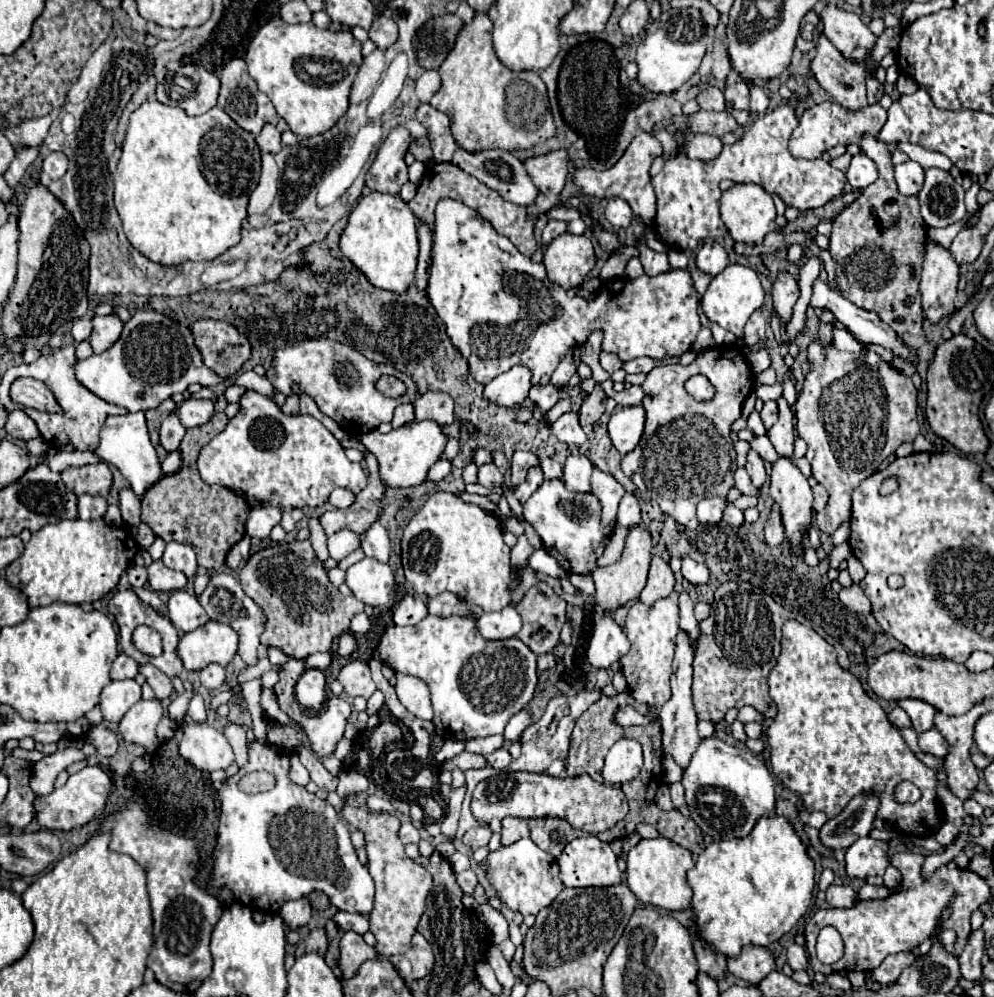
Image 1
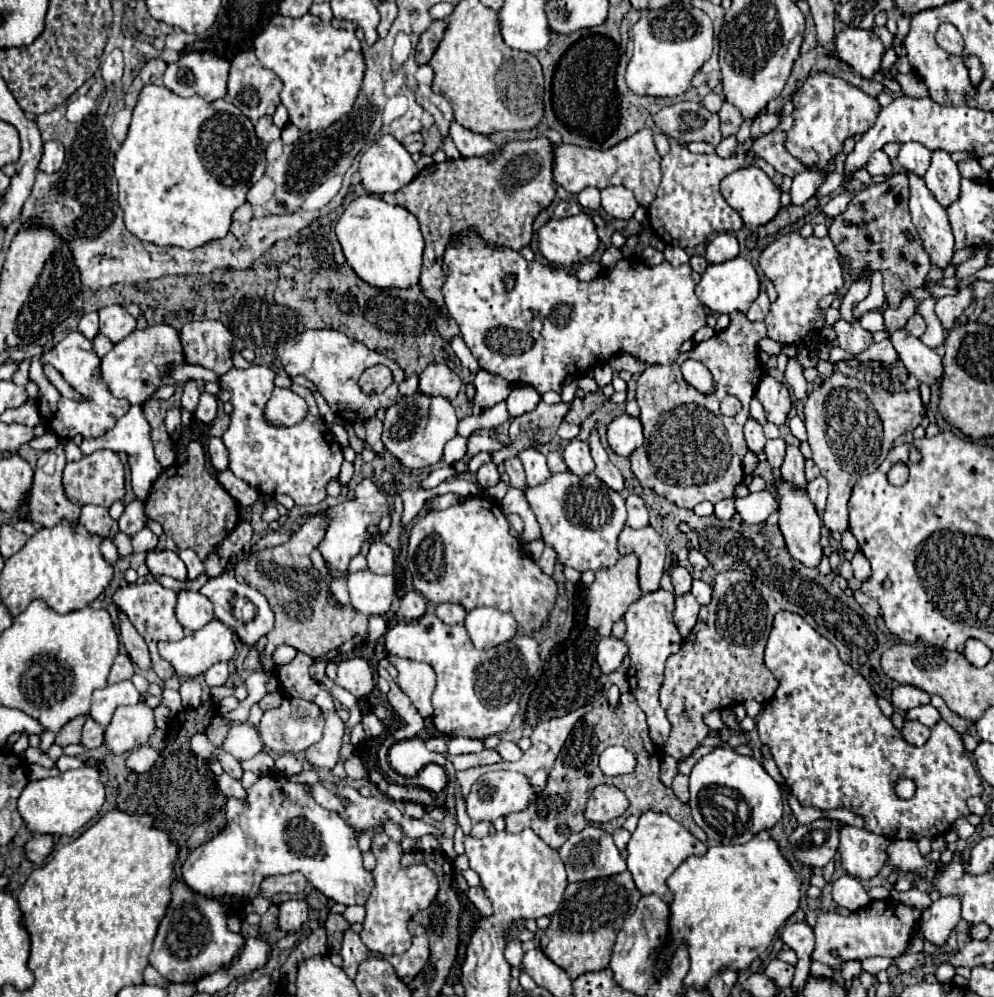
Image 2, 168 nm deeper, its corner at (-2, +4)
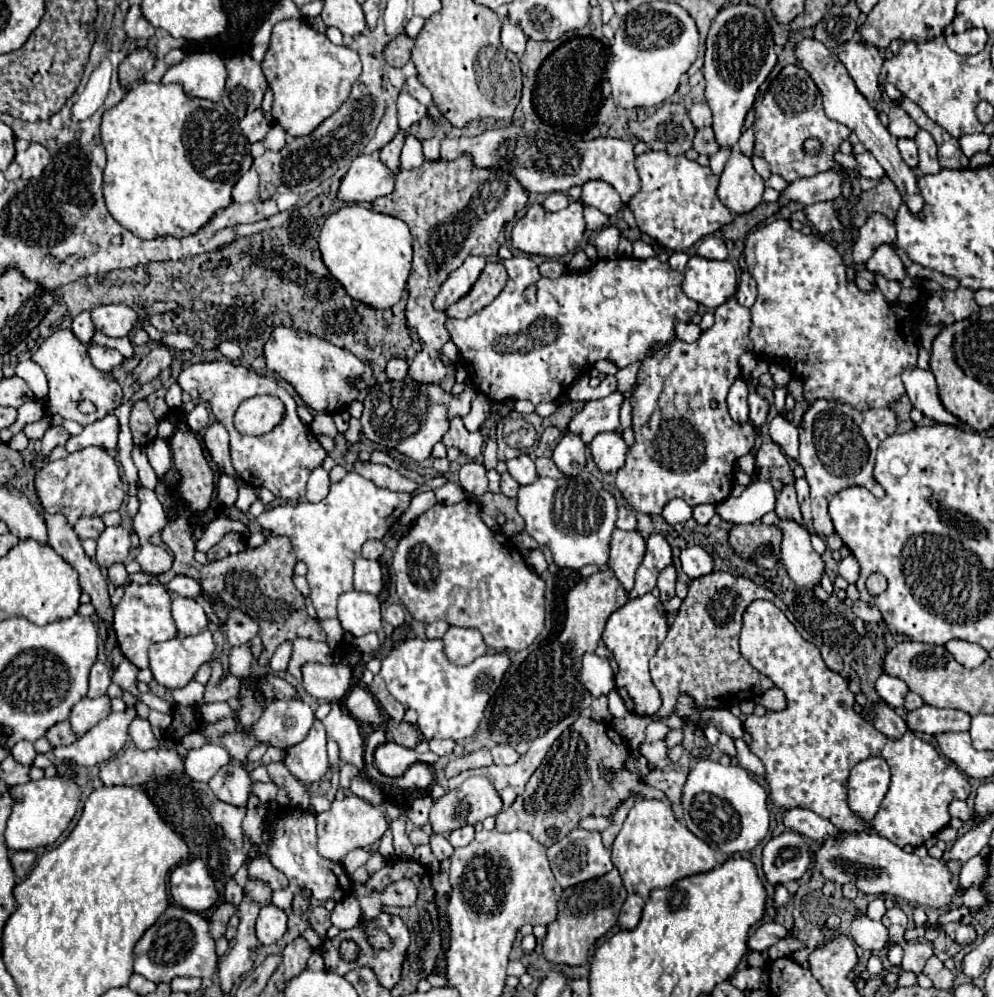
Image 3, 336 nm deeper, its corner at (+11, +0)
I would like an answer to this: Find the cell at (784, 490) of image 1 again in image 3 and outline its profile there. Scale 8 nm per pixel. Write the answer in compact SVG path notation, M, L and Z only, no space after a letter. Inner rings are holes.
M774 511L762 517L762 523L776 525L782 531L782 563L798 587L812 589L820 581L824 563L810 545L810 533L792 519L780 519Z

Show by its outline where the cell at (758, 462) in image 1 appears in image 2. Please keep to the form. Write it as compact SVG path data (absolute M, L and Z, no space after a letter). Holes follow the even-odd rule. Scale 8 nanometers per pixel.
M747 419L747 423L745 423L745 441L747 441L747 445L749 445L749 449L753 451L753 453L759 453L759 451L763 451L763 447L765 447L765 435L763 435L763 427L761 427L761 423L759 421L755 421L755 419Z

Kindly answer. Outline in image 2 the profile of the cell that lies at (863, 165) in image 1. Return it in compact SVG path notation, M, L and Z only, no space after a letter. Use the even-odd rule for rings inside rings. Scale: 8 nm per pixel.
M875 151L871 155L871 159L867 161L867 171L875 177L875 175L893 175L893 165L891 159L887 157L885 151Z

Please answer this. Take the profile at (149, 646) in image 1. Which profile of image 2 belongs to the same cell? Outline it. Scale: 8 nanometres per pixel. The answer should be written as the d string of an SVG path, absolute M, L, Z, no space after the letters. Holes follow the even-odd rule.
M219 619L209 621L203 629L193 631L175 643L159 643L159 655L169 661L179 677L197 677L205 673L211 665L219 661L229 661L235 655L235 635L229 627L225 627Z

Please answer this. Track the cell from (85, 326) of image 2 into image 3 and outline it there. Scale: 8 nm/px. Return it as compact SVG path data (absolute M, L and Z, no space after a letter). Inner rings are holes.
M88 311L80 313L80 315L72 321L72 333L74 333L82 343L90 343L92 335L94 335L94 327L92 327L90 313L88 313Z

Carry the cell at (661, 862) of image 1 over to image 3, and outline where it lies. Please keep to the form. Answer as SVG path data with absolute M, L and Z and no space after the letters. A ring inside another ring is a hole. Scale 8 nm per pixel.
M638 799L612 845L612 863L620 871L626 891L638 893L642 899L648 899L648 893L652 889L668 887L676 879L694 875L698 871L710 871L716 865L716 859L714 851L702 839L696 839L676 819L672 803L668 799Z

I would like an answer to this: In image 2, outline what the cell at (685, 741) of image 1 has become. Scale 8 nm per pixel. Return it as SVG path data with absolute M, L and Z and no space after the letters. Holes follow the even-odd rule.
M685 593L685 595L677 595L675 597L675 623L683 635L683 639L689 635L689 631L695 627L695 621L697 621L697 613L699 613L699 603L697 599L691 595L691 593Z

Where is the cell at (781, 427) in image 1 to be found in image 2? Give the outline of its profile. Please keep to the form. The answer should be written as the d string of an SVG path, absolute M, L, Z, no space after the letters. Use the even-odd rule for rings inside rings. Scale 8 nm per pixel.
M789 445L786 449L786 455L781 466L783 479L797 489L805 489L807 487L807 479L805 479L805 457L801 455L799 447Z

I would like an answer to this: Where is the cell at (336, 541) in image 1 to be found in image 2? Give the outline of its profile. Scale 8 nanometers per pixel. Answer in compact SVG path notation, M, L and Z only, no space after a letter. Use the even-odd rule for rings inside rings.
M363 479L357 487L355 487L355 497L353 499L347 499L335 507L327 507L323 511L317 511L317 513L307 513L307 515L301 515L295 519L297 525L303 525L307 519L311 517L319 517L323 515L325 517L325 537L321 539L319 543L319 551L325 559L325 565L329 567L329 573L333 579L337 577L347 577L347 567L349 567L349 561L361 551L361 545L367 537L367 529L371 525L377 525L381 521L381 517L389 515L389 503L387 503L387 493L379 487L377 481L373 479Z

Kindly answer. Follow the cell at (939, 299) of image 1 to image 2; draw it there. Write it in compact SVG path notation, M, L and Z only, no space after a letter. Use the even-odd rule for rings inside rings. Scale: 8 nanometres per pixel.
M905 171L909 179L909 209L913 215L913 223L923 239L925 251L939 269L949 267L953 257L953 233L949 227L949 219L941 203L929 195L923 177Z

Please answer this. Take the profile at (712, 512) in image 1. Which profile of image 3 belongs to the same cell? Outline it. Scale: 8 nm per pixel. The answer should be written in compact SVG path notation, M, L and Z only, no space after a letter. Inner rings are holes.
M672 499L670 503L668 503L668 507L664 507L664 511L662 511L662 517L668 521L668 523L684 523L684 521L688 521L688 519L692 519L692 507L686 503L686 501L682 501L682 499Z

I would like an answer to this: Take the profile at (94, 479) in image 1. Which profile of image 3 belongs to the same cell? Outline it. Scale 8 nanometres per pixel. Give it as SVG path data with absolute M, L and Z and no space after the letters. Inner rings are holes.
M86 447L84 451L70 453L66 459L50 461L36 473L36 491L40 505L48 513L62 513L70 525L80 515L100 517L108 511L118 511L124 501L122 481L114 457L100 447Z

